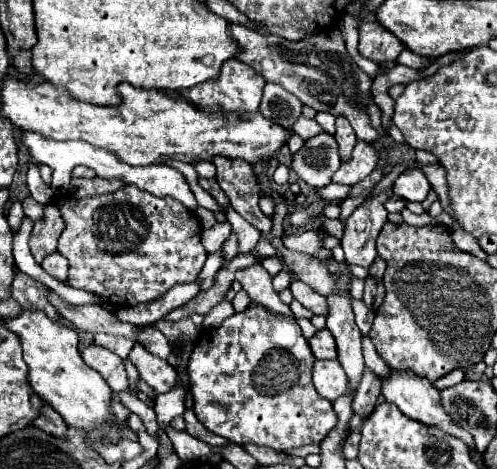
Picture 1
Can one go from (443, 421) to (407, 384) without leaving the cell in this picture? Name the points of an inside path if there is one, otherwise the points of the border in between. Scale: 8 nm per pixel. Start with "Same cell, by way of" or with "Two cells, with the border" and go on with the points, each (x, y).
Same cell, by way of (426, 403)

